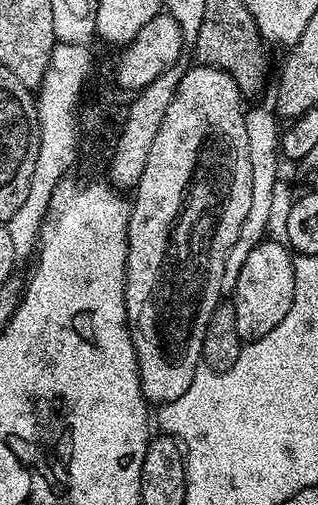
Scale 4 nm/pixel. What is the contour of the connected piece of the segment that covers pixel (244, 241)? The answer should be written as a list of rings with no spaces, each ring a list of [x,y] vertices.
[[[254,108],[245,111],[245,130],[248,135],[249,162],[252,165],[252,203],[251,209],[241,226],[240,234],[236,242],[233,243],[232,250],[225,260],[225,272],[222,279],[223,289],[233,289],[236,278],[239,277],[240,269],[244,266],[244,261],[248,258],[249,251],[253,246],[258,245],[265,236],[276,242],[287,245],[287,224],[288,217],[291,214],[291,208],[294,205],[296,196],[292,194],[291,188],[284,182],[276,182],[278,178],[278,160],[280,161],[280,122],[277,115],[269,108]]]

